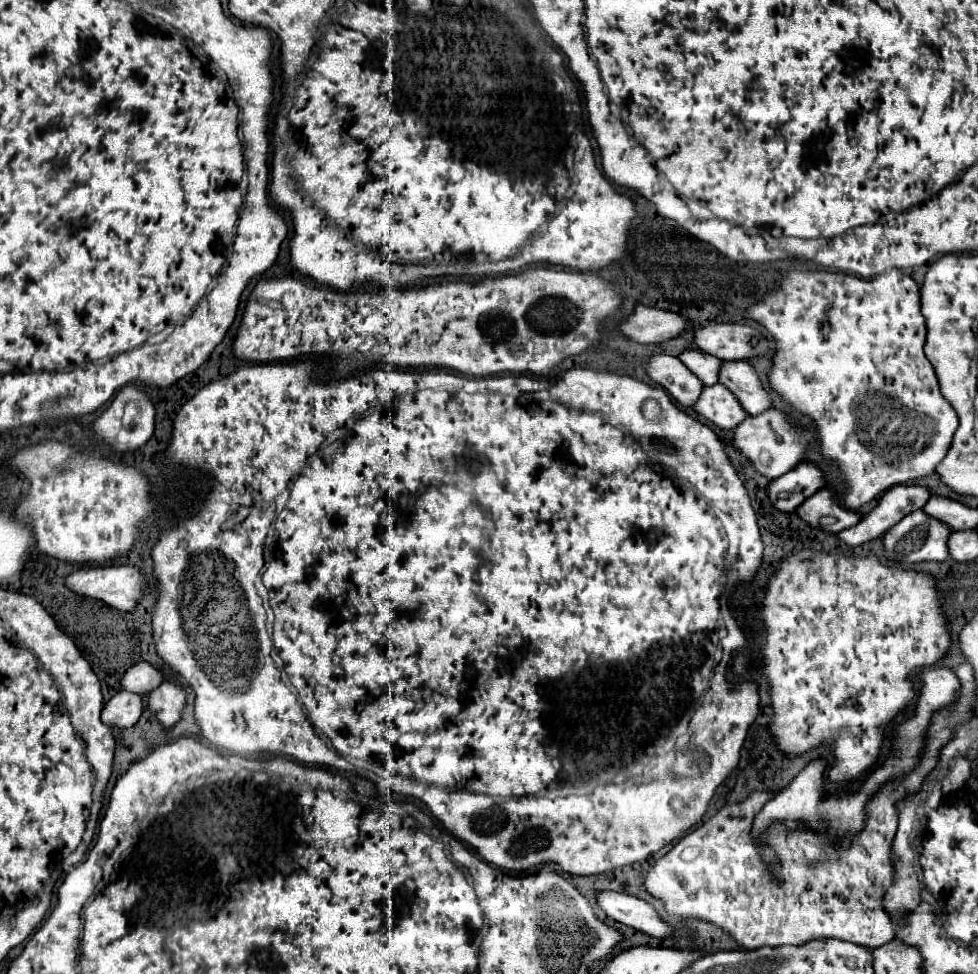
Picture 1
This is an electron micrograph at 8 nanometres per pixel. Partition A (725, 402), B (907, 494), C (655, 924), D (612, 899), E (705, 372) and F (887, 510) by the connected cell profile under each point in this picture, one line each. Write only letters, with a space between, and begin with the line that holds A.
A
B F
C D
E

